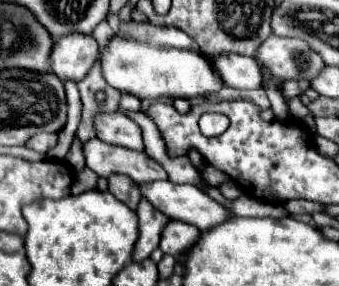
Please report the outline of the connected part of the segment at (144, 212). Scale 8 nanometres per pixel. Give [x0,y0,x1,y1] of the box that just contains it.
[133,197,169,261]

